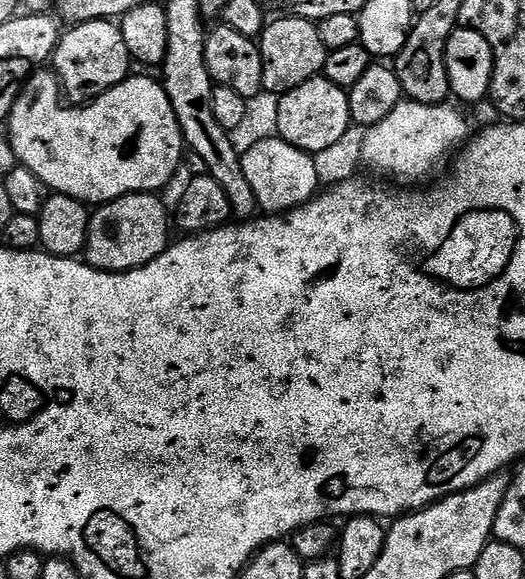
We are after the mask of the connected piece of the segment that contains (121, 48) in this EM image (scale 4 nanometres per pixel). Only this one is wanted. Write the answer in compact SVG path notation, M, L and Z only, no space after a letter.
M112 19L88 20L62 31L51 57L52 71L61 85L62 93L73 106L84 106L96 96L128 80L131 75L129 67L131 61L127 42L123 42L121 25Z

